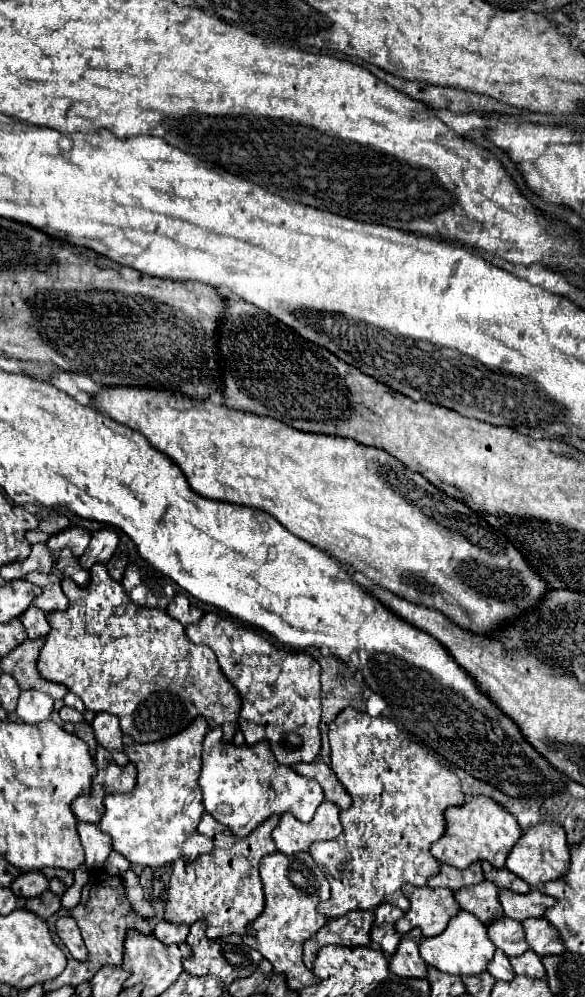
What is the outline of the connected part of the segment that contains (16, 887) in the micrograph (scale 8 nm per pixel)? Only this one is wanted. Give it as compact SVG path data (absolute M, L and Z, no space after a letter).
M21 873L13 883L11 883L11 891L15 895L21 895L25 899L37 897L43 891L49 889L49 881L43 873Z

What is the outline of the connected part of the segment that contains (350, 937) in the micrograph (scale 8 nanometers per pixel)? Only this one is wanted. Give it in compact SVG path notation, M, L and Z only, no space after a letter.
M353 911L345 917L329 919L309 941L303 945L303 961L307 969L313 969L317 951L323 945L341 947L363 947L371 943L369 931L373 925L373 911Z

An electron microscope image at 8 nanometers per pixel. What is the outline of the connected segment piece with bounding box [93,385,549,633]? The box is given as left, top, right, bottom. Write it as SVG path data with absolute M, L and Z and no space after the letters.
M117 385L95 393L93 407L117 423L141 431L157 451L175 461L197 495L269 513L287 531L313 543L321 551L325 549L337 561L349 563L375 585L415 605L437 609L463 629L491 633L505 619L535 607L537 599L541 601L541 595L549 591L505 537L489 529L467 505L445 497L425 477L401 465L389 453L345 437L297 431L271 417L215 405L211 401L187 399L185 409L179 411L169 405L171 397L177 395L159 389Z

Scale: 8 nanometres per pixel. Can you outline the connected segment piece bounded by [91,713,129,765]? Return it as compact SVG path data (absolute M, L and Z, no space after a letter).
M97 713L91 725L93 725L93 733L95 733L97 743L113 755L117 765L127 765L129 759L123 753L123 743L121 743L123 733L119 729L119 719L109 713Z

